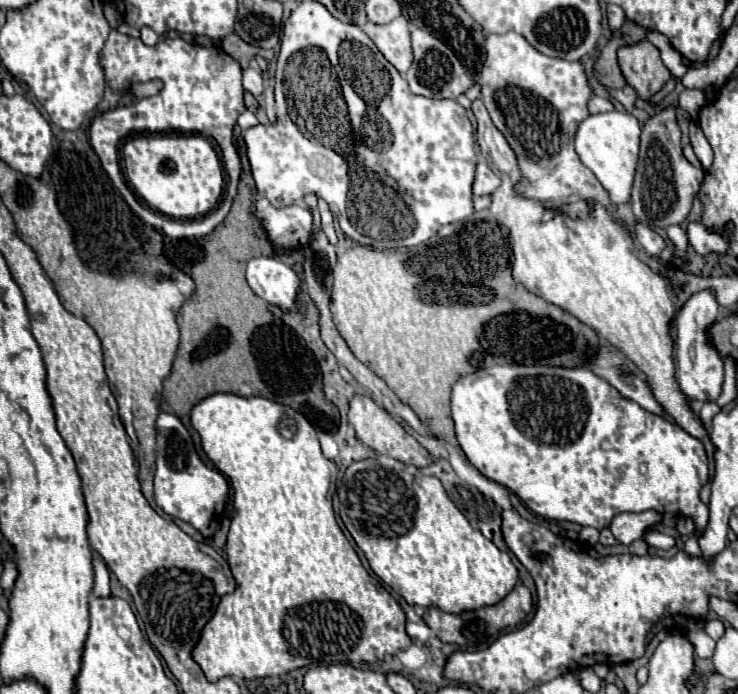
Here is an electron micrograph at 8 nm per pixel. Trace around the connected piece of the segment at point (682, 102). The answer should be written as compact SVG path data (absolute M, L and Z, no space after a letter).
M682 90L680 92L678 108L688 112L692 120L698 118L698 112L702 106L704 106L704 92L696 92L696 90Z

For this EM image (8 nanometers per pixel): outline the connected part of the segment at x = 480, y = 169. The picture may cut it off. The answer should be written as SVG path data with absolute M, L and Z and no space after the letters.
M484 160L478 162L474 184L472 184L472 192L476 196L484 196L484 194L492 194L498 186L500 186L500 178L490 170L490 166Z

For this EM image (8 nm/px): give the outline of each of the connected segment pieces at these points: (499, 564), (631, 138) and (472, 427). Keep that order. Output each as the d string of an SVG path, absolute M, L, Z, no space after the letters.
M368 458L348 466L340 488L340 518L352 534L358 548L366 554L372 572L392 590L396 590L410 606L436 606L450 614L478 610L498 604L518 580L518 570L506 552L500 552L494 542L486 540L480 530L474 530L466 516L446 494L442 482L434 476L412 476L404 470L394 472L382 468L378 460Z
M618 110L590 114L578 126L578 132L574 138L576 154L580 156L582 164L596 174L596 178L608 190L610 200L614 204L622 204L630 200L630 188L632 188L636 162L638 162L640 132L642 132L642 126L630 112L618 112Z
M502 364L466 374L452 388L452 420L470 464L512 490L534 514L600 530L614 514L656 510L692 518L696 532L706 528L708 508L698 496L710 478L704 444L666 414L652 414L624 398L588 368Z

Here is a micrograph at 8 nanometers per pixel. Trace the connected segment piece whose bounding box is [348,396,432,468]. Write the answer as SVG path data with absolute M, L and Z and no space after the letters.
M354 396L350 400L350 410L348 410L348 422L354 426L358 438L370 446L374 452L378 454L386 454L386 456L392 456L394 460L402 462L402 464L412 464L416 468L424 468L432 462L428 450L424 446L420 446L410 434L404 432L404 428L388 416L388 412L384 408L380 408L372 398L368 396Z

